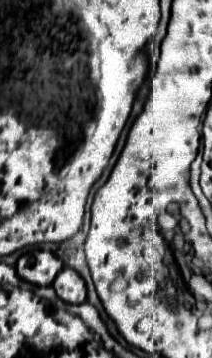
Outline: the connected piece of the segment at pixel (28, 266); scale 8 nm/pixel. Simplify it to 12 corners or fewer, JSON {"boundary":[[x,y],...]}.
{"boundary":[[42,249],[24,253],[16,263],[20,279],[52,285],[64,263]]}

